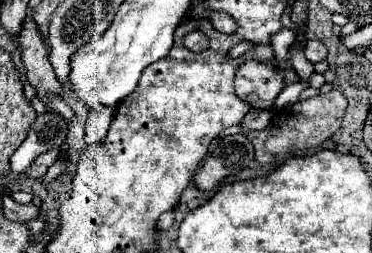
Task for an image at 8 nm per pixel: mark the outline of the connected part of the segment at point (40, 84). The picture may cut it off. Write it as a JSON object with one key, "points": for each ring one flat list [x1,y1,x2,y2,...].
{"points":[[32,17,24,19,22,29,18,33,18,43,22,49,22,61,26,65,26,79,36,89,36,95,44,103,46,103,48,93,60,95,62,87,60,87,60,83,52,71,46,41,42,39,40,29]]}

